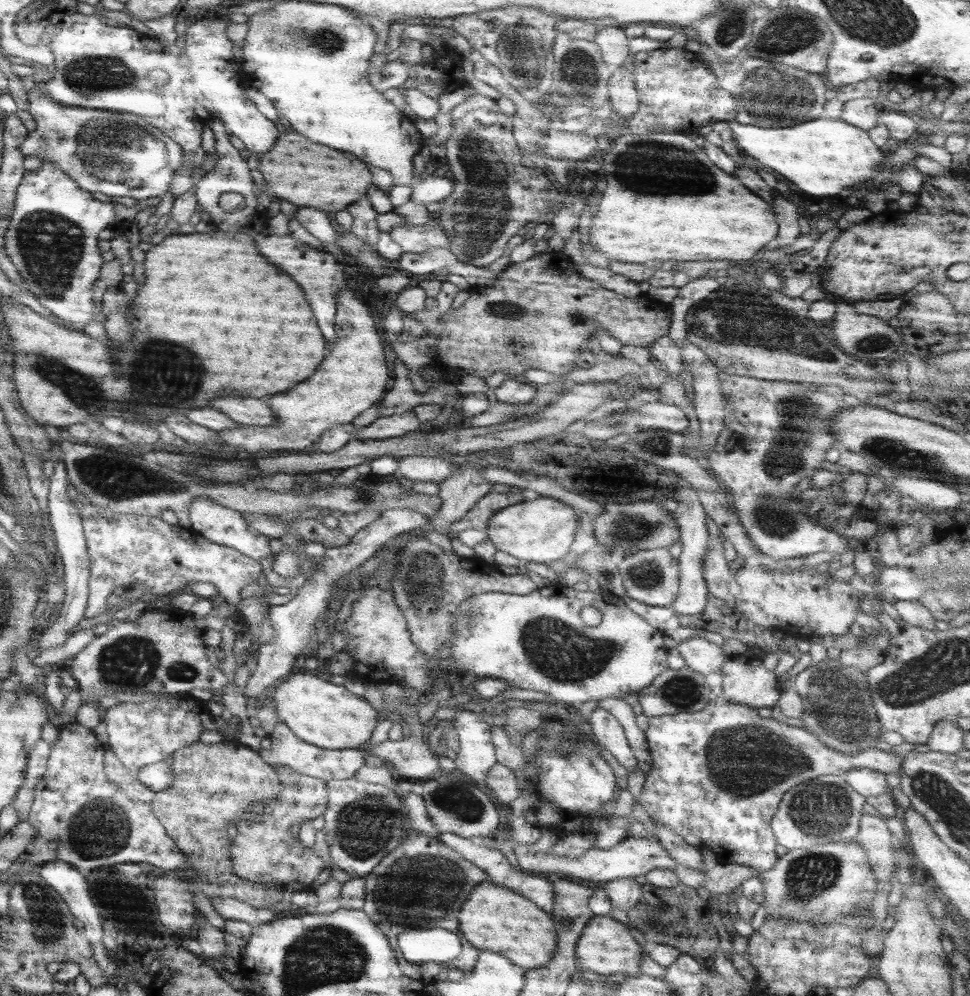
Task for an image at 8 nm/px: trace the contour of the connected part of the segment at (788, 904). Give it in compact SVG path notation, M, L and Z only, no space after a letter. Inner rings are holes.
M856 842L817 844L801 850L791 850L769 868L756 876L763 887L763 903L760 905L768 916L780 916L782 920L817 918L821 914L827 922L836 920L839 914L849 912L857 902L869 904L869 896L875 890L875 880L863 847Z

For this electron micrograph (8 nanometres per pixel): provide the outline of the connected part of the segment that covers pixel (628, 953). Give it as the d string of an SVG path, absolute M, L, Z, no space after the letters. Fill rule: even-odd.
M596 916L586 923L575 944L574 956L588 976L600 975L612 979L634 977L640 974L639 961L641 948L631 937L627 926L613 920L610 916Z

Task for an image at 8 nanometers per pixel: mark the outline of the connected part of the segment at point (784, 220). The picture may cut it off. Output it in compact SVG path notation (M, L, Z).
M775 192L775 198L773 198L773 210L775 210L774 217L778 224L774 245L785 247L801 234L797 210L795 210L793 204L785 202L777 192Z

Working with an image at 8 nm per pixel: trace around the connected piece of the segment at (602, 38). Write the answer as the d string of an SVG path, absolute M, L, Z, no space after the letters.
M600 27L591 41L597 43L601 61L611 70L619 68L628 55L628 38L621 27Z

